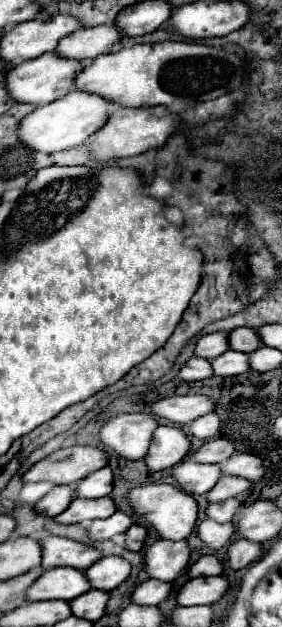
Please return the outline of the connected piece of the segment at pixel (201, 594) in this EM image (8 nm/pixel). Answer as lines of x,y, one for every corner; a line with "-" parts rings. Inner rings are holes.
223,576
213,578
193,578
183,584
177,594
177,606
199,606
199,604
213,604
217,602
225,590
227,580

